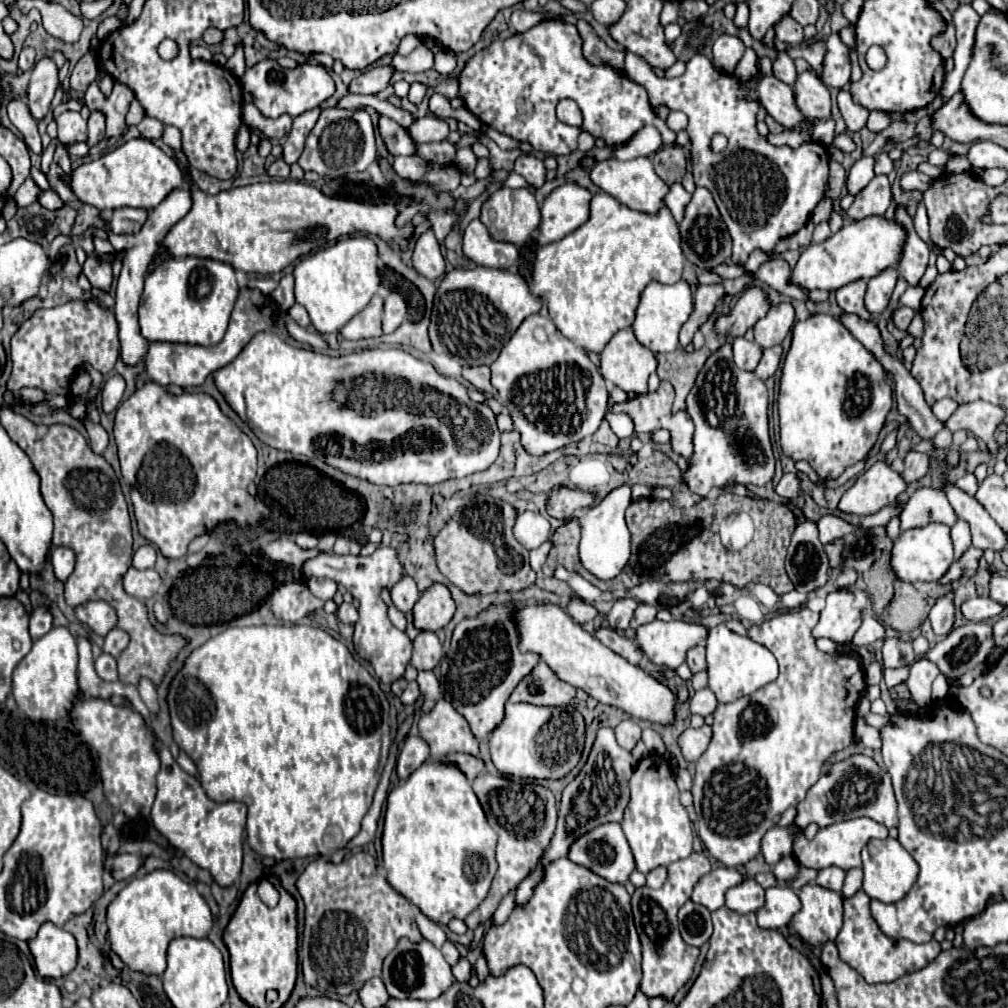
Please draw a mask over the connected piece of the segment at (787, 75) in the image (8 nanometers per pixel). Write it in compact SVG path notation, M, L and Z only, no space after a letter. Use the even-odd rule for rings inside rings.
M779 52L775 64L773 64L773 74L777 80L793 86L795 80L797 80L797 70L795 70L795 64L793 60L785 54L785 52Z

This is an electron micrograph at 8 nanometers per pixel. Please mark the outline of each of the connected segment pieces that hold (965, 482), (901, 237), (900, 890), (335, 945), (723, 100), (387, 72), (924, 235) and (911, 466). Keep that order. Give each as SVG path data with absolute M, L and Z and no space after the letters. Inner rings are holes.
M965 474L965 476L959 478L955 484L957 484L957 488L961 488L963 492L967 492L969 496L975 496L975 492L977 492L977 480L975 480L973 474Z
M867 216L863 220L843 226L837 234L821 244L811 244L793 268L791 280L807 290L837 290L859 278L869 280L883 272L885 268L895 268L899 264L907 232L897 220L887 220L885 216Z
M895 838L873 840L873 844L877 850L871 850L869 846L863 850L863 890L869 898L877 898L881 902L899 902L917 880L917 862Z
M357 852L349 860L343 860L339 864L333 864L327 858L315 858L299 876L297 888L305 902L305 932L301 946L303 976L307 984L311 984L321 992L329 994L357 992L369 978L381 976L383 958L395 948L399 938L409 938L411 942L423 940L415 924L411 902L401 894L397 894L385 880L381 884L377 876L377 862L365 852Z
M625 52L623 70L629 76L629 80L641 84L647 90L651 104L665 104L671 110L681 110L689 116L687 132L691 138L691 168L693 168L695 184L707 188L713 194L715 204L733 238L731 260L735 264L745 264L753 250L763 250L769 256L773 256L773 248L779 242L779 238L787 238L787 236L795 234L801 226L805 226L813 208L825 196L827 178L829 178L829 152L825 146L821 146L817 142L805 142L799 148L771 146L755 128L755 116L757 116L757 110L761 104L757 104L757 100L749 98L749 88L745 84L741 84L737 76L717 72L717 68L713 66L713 62L707 56L693 56L687 62L685 74L679 78L671 78L671 80L657 78L653 68L641 56L637 56L633 52ZM717 132L721 132L729 138L727 148L719 154L711 152L711 146L709 146L711 136Z
M391 64L389 66L375 66L375 68L363 72L359 78L355 78L351 82L349 90L353 94L377 94L389 84L393 74L395 74L395 68Z
M919 204L919 208L917 208L917 214L915 214L915 220L913 220L913 226L915 226L917 236L921 236L921 240L925 240L925 244L929 244L929 248L933 248L935 244L931 242L931 236L929 236L927 212L925 212L925 206L923 206L923 204Z
M911 450L905 458L905 470L903 470L903 478L907 482L915 482L919 478L923 478L931 468L931 456L927 452L915 452Z

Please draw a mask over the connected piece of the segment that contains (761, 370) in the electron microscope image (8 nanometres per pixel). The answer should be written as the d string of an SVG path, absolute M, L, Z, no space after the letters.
M773 346L773 348L763 350L763 358L761 358L759 366L755 368L755 374L757 374L761 380L767 380L767 378L771 378L771 376L775 374L775 370L779 368L781 352L783 352L781 346Z

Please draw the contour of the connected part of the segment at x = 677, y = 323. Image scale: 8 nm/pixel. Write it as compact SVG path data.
M679 280L671 286L651 282L641 294L637 318L633 322L633 332L635 332L637 340L643 346L647 346L651 352L655 352L655 354L673 352L679 348L679 330L687 322L691 310L693 310L693 296L691 296L691 288L685 280Z

